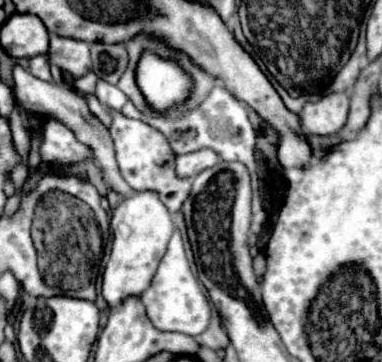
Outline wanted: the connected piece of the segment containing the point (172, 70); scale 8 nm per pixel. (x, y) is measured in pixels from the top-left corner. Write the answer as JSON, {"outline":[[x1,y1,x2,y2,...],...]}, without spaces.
{"outline":[[144,49,140,55,140,61,136,65,136,85,142,91,146,105,162,117,180,117,186,113,186,103,192,95,194,89,194,79,192,75,176,61,176,59,164,59,156,55,150,49]]}

